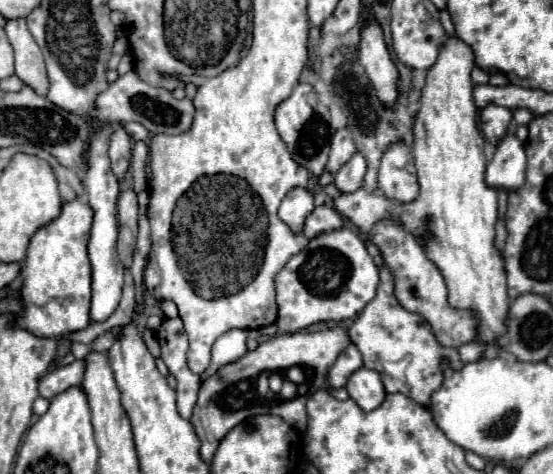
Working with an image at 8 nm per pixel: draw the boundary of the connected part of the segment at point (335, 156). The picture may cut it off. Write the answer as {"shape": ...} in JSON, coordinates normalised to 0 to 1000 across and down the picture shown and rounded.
{"shape":[[[626,270],[611,274],[600,291],[597,304],[597,325],[593,325],[593,342],[590,342],[590,363],[597,363],[600,371],[644,325],[644,308],[633,291],[633,278],[626,278]]]}

